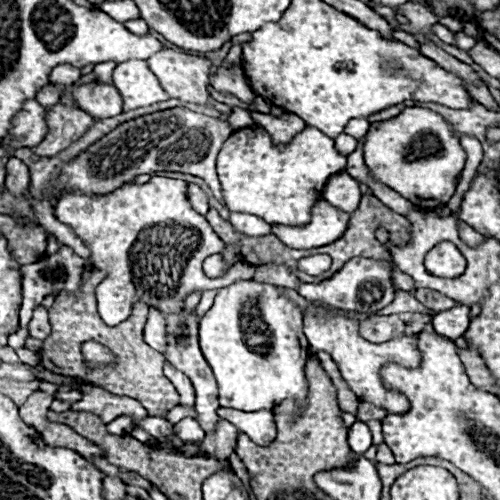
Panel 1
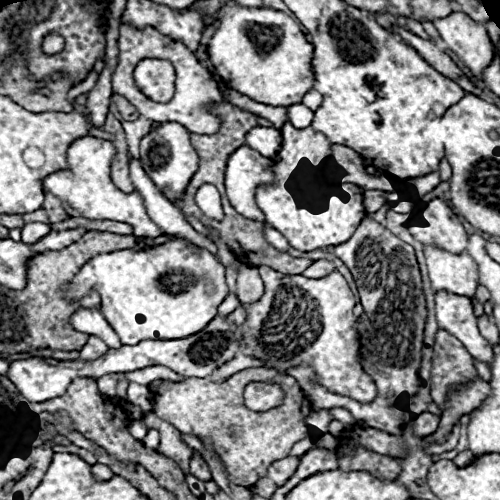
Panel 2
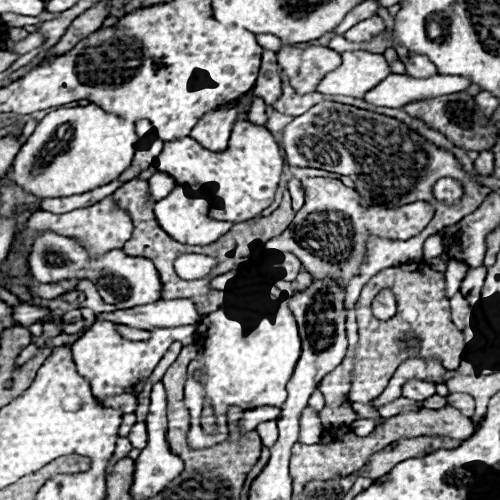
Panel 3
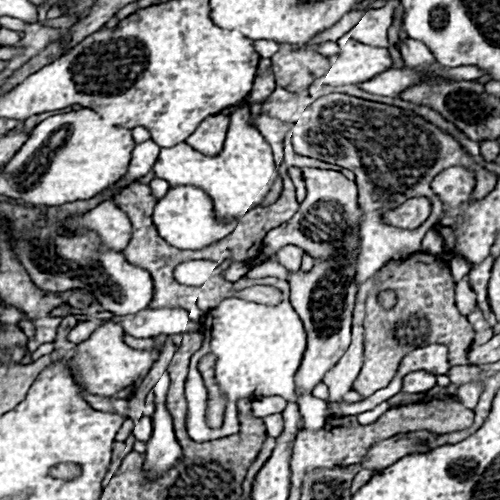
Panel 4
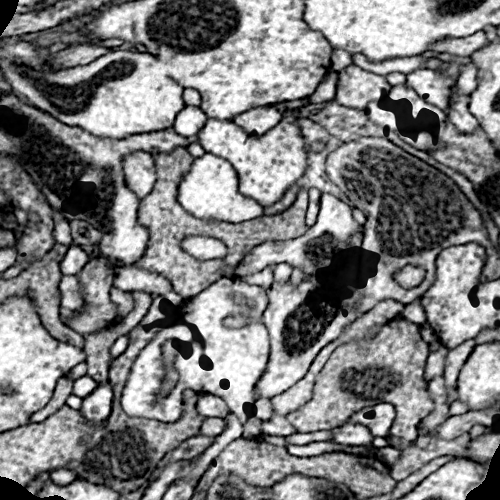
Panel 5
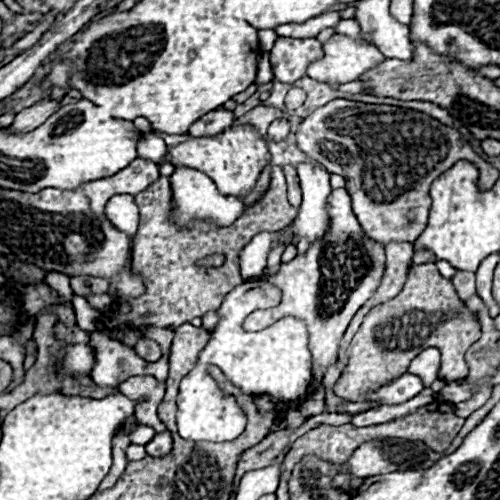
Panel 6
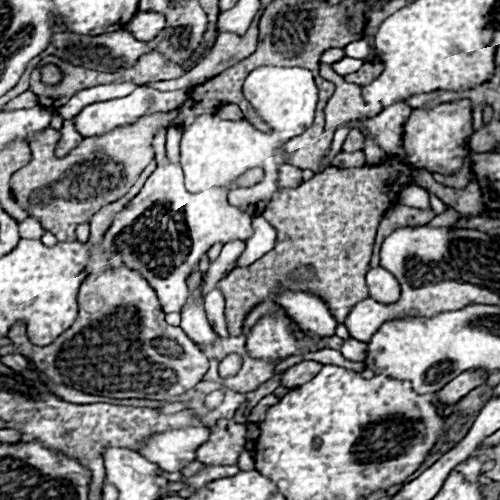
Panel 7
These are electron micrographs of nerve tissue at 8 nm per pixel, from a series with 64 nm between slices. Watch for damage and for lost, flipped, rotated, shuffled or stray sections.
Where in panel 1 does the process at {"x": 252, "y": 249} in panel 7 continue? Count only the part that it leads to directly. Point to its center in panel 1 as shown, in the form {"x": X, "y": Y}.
{"x": 148, "y": 240}

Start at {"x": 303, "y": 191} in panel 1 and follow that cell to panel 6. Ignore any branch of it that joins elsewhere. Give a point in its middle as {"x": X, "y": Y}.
{"x": 233, "y": 160}

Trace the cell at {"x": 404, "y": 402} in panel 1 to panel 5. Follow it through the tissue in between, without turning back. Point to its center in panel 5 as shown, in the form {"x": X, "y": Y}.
{"x": 96, "y": 277}

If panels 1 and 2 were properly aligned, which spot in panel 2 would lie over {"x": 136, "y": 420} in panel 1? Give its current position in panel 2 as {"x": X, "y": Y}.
{"x": 148, "y": 427}

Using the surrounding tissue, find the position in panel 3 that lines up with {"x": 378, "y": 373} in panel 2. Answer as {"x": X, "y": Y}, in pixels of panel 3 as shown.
{"x": 417, "y": 190}

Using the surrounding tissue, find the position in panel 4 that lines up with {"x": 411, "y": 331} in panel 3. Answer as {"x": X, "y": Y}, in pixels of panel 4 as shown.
{"x": 414, "y": 324}

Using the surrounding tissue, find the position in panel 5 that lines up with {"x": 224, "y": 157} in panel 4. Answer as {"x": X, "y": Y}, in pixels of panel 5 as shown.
{"x": 263, "y": 148}

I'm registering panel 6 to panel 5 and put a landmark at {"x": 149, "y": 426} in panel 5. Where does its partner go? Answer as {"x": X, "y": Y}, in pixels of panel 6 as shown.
{"x": 216, "y": 450}

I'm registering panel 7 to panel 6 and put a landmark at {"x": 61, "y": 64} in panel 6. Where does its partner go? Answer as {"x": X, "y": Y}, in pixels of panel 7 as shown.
{"x": 449, "y": 428}

